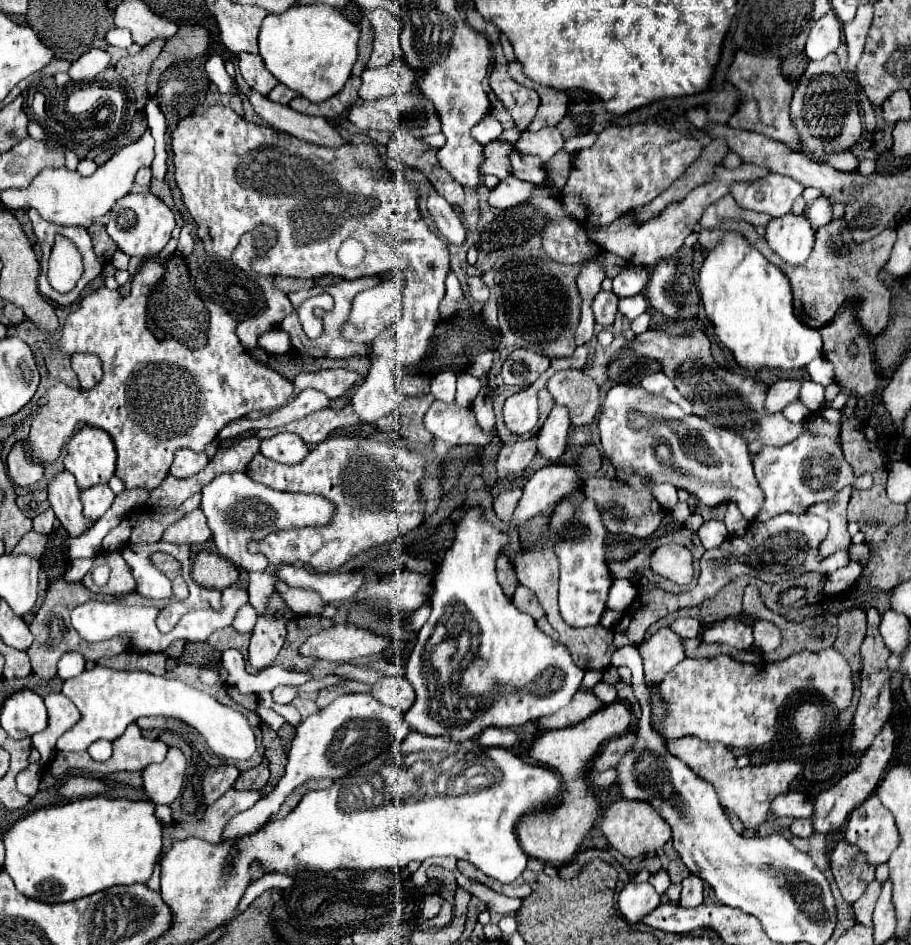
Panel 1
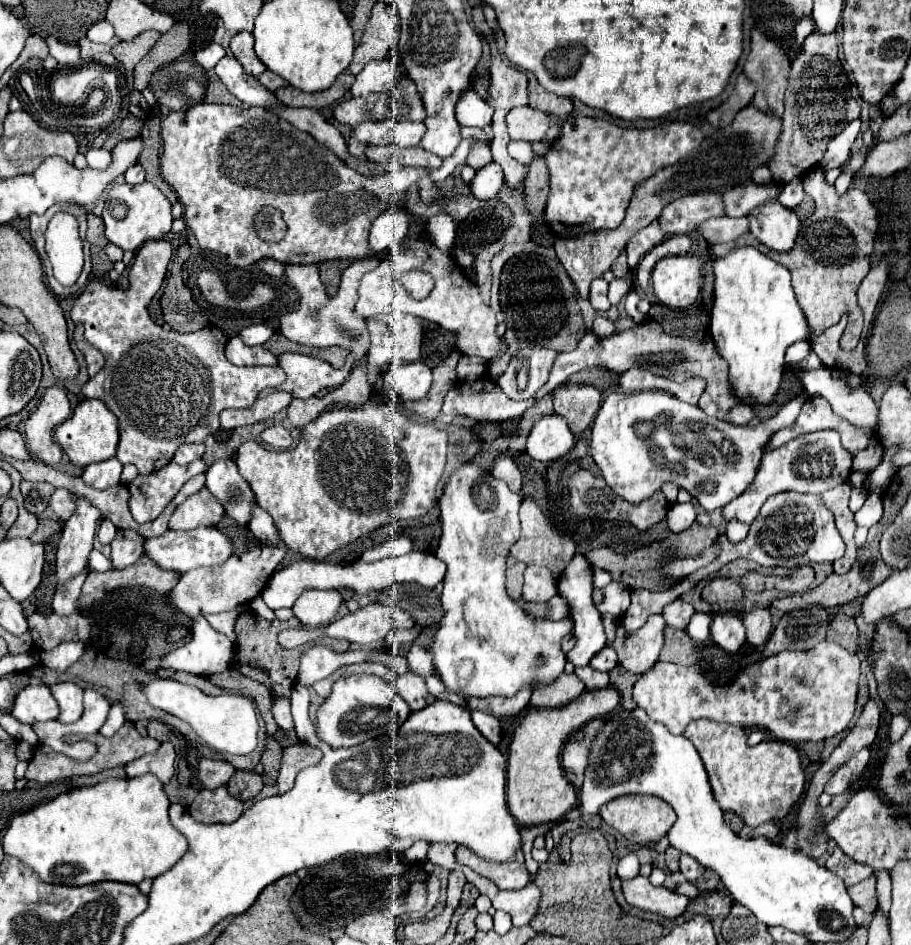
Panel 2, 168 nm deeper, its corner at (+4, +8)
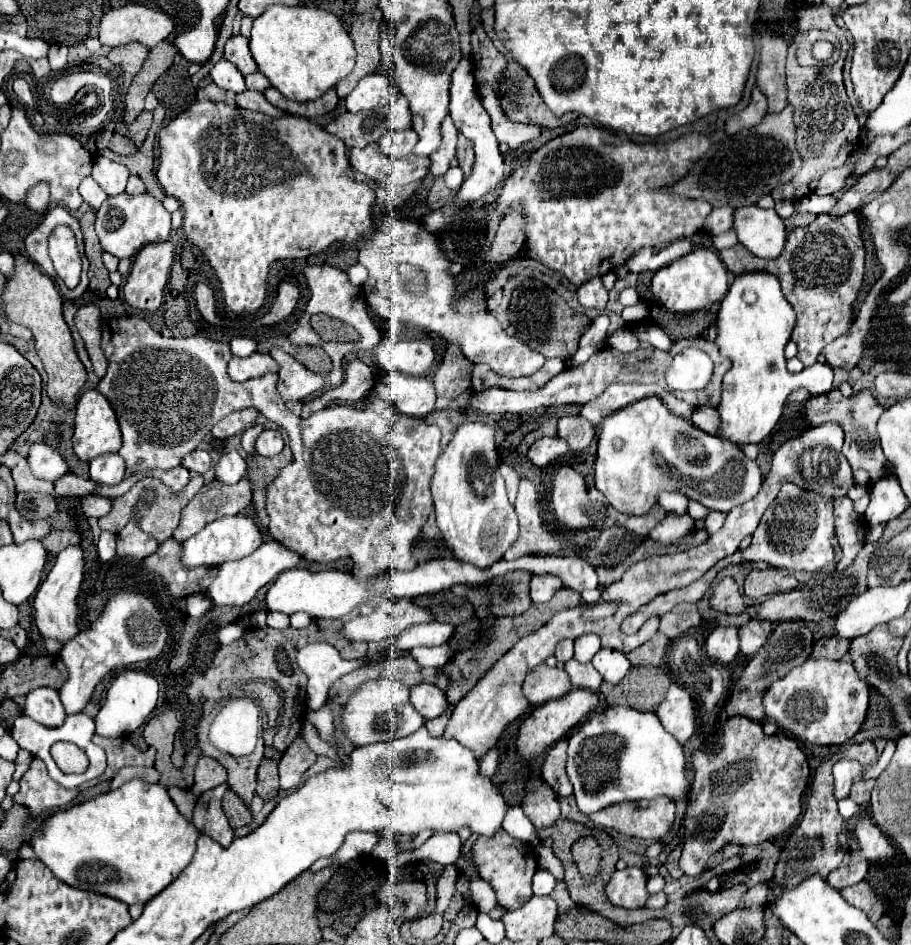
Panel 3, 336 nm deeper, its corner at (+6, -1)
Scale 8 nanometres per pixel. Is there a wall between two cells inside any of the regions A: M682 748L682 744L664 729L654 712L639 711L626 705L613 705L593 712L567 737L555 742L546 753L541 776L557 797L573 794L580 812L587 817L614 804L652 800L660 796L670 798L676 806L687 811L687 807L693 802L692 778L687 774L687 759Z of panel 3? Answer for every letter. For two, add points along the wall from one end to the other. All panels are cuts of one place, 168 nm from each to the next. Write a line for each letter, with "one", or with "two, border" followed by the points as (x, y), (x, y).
A: two, border (568, 736), (567, 759), (564, 764), (564, 771), (572, 785), (573, 793)

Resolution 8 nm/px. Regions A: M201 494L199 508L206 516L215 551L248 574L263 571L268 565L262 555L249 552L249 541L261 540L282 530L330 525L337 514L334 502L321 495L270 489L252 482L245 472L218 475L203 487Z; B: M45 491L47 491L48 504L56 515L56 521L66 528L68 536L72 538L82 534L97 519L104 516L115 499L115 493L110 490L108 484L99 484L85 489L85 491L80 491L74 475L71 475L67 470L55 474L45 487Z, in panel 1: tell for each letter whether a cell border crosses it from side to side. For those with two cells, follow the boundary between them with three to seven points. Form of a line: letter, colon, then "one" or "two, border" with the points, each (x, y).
A: one
B: two, border (81, 491), (78, 498), (82, 507), (82, 514), (91, 523)

